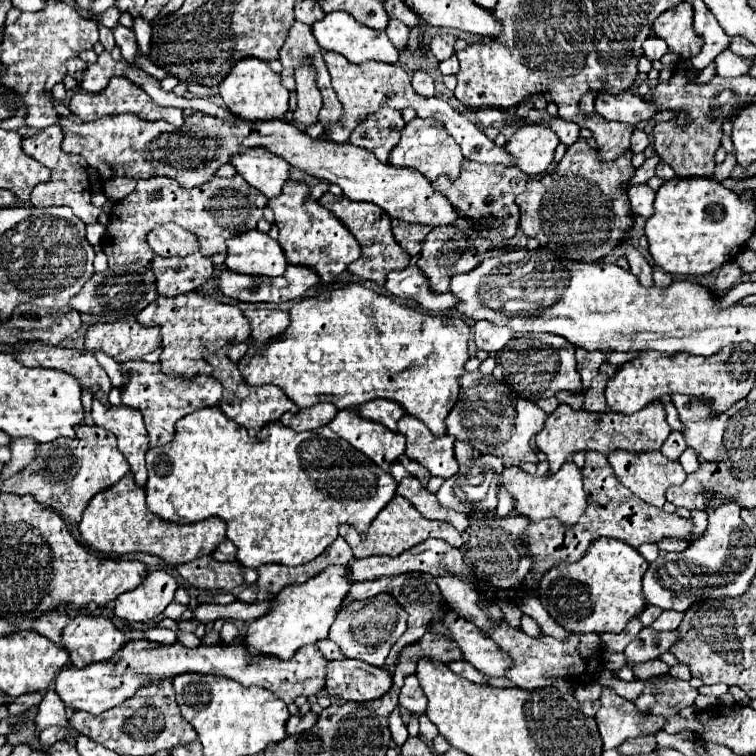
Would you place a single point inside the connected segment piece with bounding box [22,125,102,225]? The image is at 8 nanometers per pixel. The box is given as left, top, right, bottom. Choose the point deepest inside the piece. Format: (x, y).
(69, 185)

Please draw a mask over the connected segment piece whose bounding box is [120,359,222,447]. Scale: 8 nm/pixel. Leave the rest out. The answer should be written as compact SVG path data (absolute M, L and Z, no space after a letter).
M136 359L136 361L126 361L126 363L120 363L120 369L124 373L128 373L128 379L126 383L120 387L120 395L122 395L122 403L132 407L132 409L138 409L142 411L144 415L144 423L146 423L146 429L148 429L148 439L150 439L150 447L158 447L158 445L166 445L172 441L174 437L174 425L180 417L196 411L196 409L202 409L202 407L214 407L220 403L220 397L222 397L222 385L220 381L216 381L212 375L196 375L196 377L168 377L162 369L160 369L160 363L146 363L142 359Z

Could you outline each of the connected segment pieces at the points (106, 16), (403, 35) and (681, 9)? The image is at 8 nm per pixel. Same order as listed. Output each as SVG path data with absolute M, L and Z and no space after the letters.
M112 5L110 9L106 9L106 11L104 11L102 15L100 15L100 23L112 29L112 27L116 25L116 21L118 21L118 17L120 17L120 11L116 9L116 5Z
M390 17L386 35L390 37L390 41L392 41L398 49L404 49L404 47L406 47L406 41L408 41L408 27L406 27L402 21L396 21L396 19Z
M682 1L678 7L672 7L652 23L652 31L656 37L668 43L668 51L676 53L684 59L690 59L700 53L702 39L696 37L692 29L692 5Z

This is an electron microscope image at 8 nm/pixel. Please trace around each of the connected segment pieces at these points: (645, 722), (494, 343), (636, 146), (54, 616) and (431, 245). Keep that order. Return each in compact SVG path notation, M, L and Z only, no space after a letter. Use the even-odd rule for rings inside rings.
M608 689L600 695L600 709L596 713L598 731L604 743L604 749L618 747L626 737L654 735L664 727L664 717L644 715L636 705Z
M476 321L474 325L474 345L488 353L498 353L512 337L514 331L508 329L508 325L500 327L492 325L490 321Z
M634 129L634 133L632 133L632 145L630 145L630 149L634 151L634 153L640 153L640 151L644 151L646 147L648 147L648 135L644 133L644 131L640 131L640 129Z
M62 607L50 609L48 613L42 613L40 617L36 617L36 621L32 621L32 629L38 631L40 635L48 637L56 645L60 645L60 633L68 621L70 621L70 617L68 617L66 609L62 609Z
M438 225L424 239L424 249L420 251L420 259L416 265L430 279L430 287L434 291L448 291L452 273L464 273L466 269L472 271L480 265L480 261L482 261L482 255L476 251L472 237L468 237L454 225ZM468 249L472 249L472 251L468 251Z

